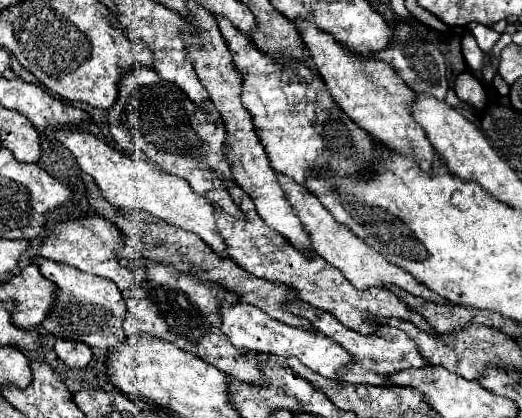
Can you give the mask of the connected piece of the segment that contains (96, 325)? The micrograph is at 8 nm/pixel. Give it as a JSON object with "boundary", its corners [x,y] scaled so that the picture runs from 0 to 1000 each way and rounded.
{"boundary":[[[80,615],[69,620],[69,629],[77,634],[80,658],[103,672],[111,687],[107,730],[92,754],[92,763],[80,773],[84,792],[107,806],[157,816],[157,821],[169,821],[172,830],[207,835],[207,840],[241,816],[241,797],[234,782],[238,754],[241,754],[241,720],[218,672],[172,658],[172,653],[157,653],[146,639],[115,634]]]}

